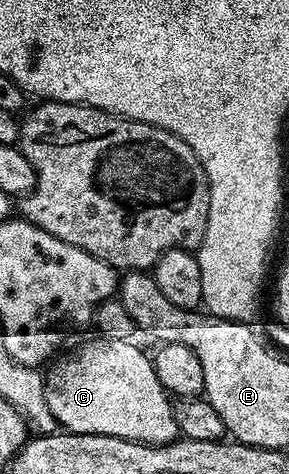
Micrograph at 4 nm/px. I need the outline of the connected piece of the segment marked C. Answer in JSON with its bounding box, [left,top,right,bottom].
[43,336,181,445]

